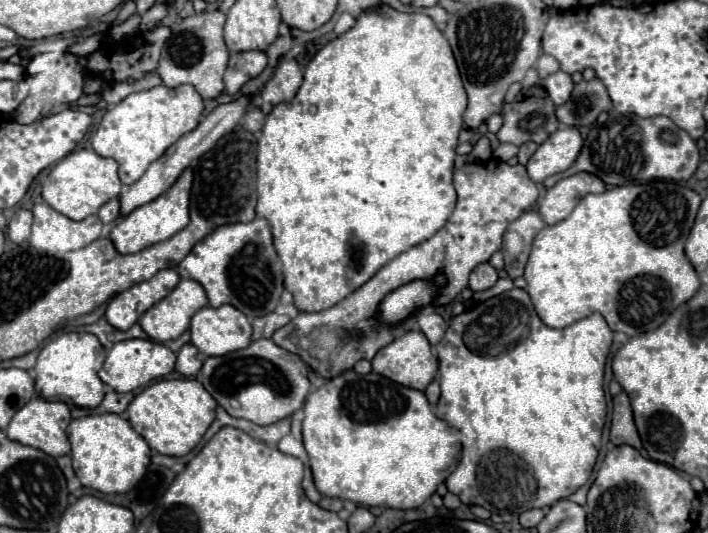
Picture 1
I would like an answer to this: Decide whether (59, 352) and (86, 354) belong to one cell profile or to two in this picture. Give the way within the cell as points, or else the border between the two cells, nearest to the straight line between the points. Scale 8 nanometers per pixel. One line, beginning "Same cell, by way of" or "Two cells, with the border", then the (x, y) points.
Same cell, by way of (64, 353), (77, 350)

